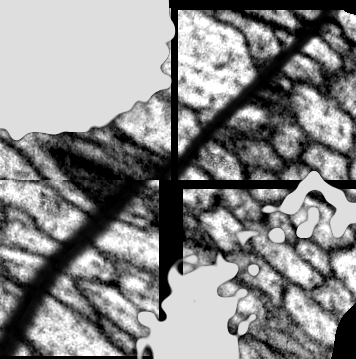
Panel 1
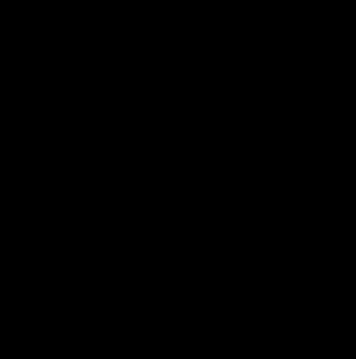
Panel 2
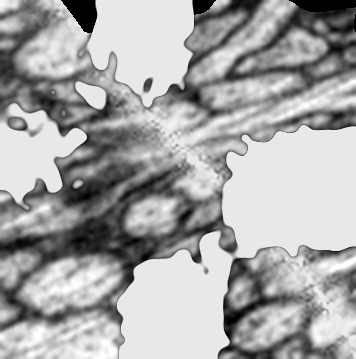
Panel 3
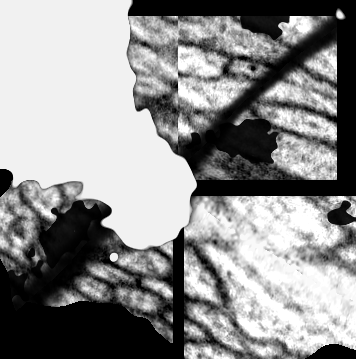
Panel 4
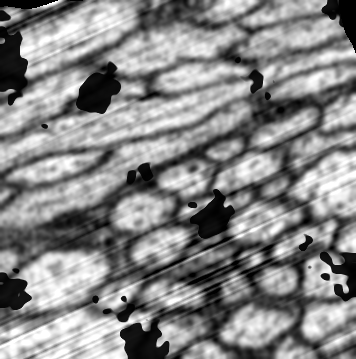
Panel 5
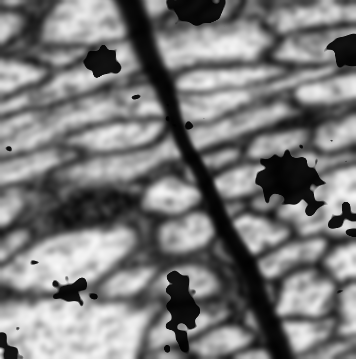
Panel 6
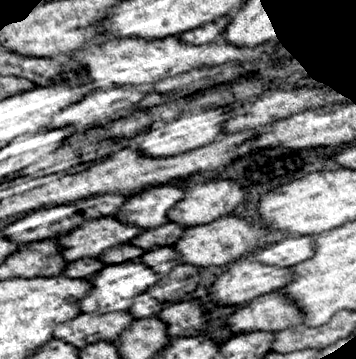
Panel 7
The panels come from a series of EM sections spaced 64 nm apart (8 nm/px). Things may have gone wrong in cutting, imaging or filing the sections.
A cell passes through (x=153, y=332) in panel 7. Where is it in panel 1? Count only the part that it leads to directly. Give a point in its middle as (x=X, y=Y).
(x=331, y=167)

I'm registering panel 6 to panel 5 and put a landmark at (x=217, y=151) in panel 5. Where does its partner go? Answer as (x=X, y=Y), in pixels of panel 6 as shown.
(x=223, y=153)

